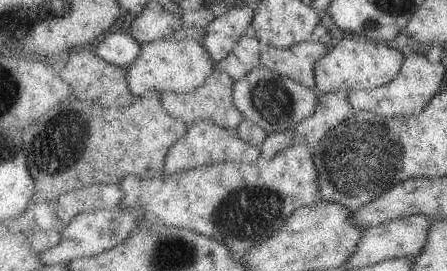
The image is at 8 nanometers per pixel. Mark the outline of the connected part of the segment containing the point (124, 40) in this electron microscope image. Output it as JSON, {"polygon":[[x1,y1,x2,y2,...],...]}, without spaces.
{"polygon":[[132,31,109,34,97,48,97,53,110,63,127,67,133,66,142,55,143,46]]}

